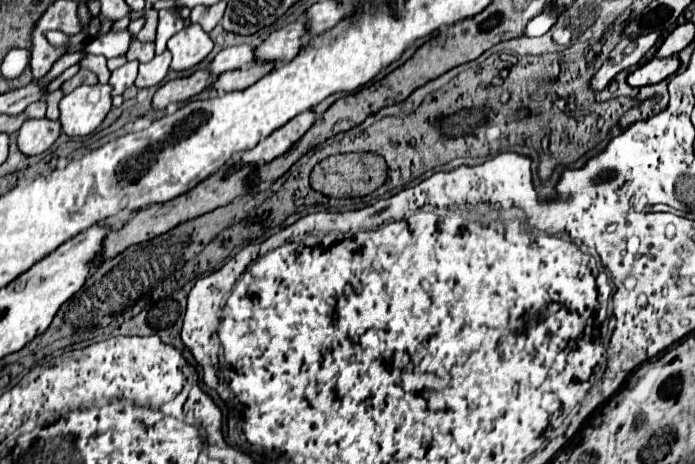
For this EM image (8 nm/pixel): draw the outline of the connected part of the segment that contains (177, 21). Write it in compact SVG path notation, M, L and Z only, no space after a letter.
M176 5L170 9L160 9L160 23L158 23L158 33L156 33L156 53L162 53L166 49L168 39L184 27L180 9L182 9L182 5Z

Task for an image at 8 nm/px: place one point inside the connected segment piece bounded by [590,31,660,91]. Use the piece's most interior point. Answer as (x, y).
(628, 52)

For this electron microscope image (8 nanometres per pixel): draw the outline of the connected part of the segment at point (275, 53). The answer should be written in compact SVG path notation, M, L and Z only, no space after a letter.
M302 19L272 31L268 39L254 47L254 63L288 63L298 55L302 47L300 37L306 33L306 23Z

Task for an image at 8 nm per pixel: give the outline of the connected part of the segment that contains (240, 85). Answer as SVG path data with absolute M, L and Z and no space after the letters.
M246 65L246 67L234 69L234 71L226 71L226 73L220 73L210 87L212 89L224 89L224 91L246 89L254 81L258 81L258 77L264 77L272 67L274 65Z

